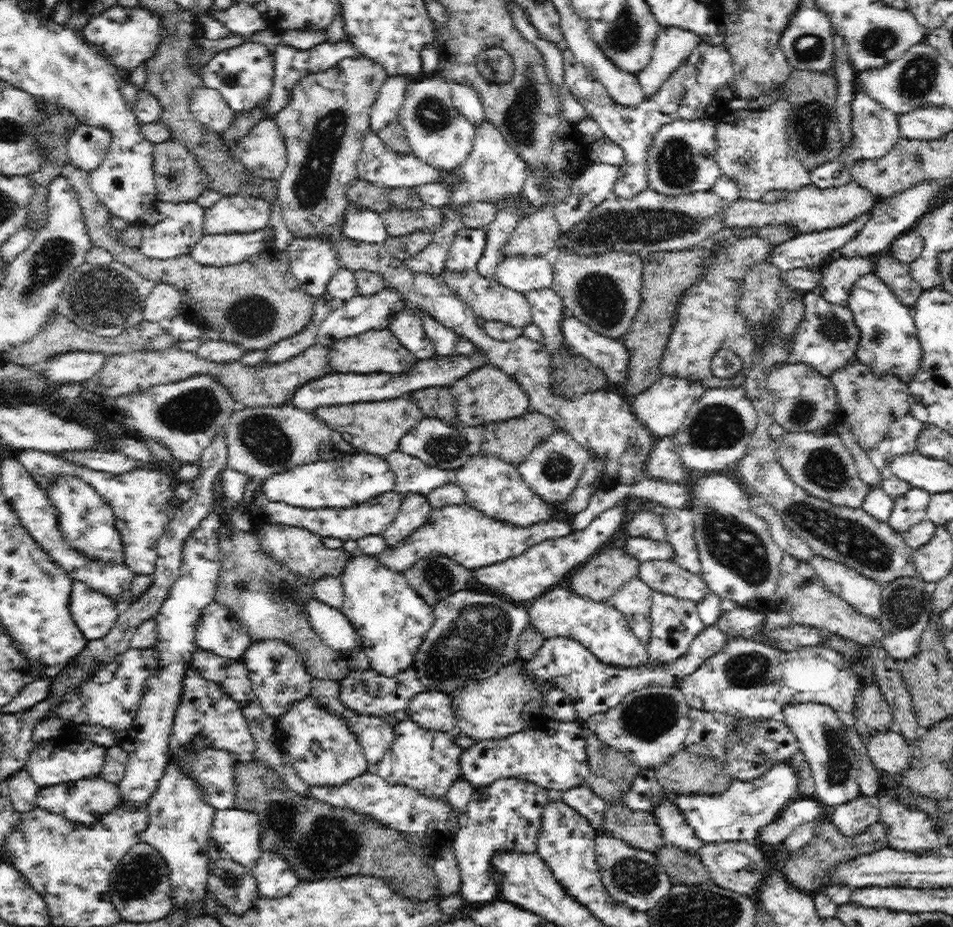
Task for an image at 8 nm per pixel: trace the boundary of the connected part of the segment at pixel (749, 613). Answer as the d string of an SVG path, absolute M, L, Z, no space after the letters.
M736 606L725 612L718 620L718 630L725 632L728 636L742 636L746 630L754 630L759 627L767 613L754 611L744 606Z

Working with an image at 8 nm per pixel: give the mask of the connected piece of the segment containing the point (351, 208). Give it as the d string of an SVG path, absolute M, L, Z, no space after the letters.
M356 203L348 205L343 224L344 237L358 244L378 246L389 237L380 213L358 206Z

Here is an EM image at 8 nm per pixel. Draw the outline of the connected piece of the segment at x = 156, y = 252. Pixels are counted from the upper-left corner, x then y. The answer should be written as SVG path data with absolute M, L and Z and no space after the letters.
M156 200L153 207L136 222L140 227L141 243L138 248L149 258L168 259L189 255L192 248L205 236L203 231L205 208L192 202L162 202Z

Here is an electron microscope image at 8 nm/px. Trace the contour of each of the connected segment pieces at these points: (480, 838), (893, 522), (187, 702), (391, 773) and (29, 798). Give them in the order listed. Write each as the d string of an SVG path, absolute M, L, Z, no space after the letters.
M504 778L492 782L489 786L476 788L472 800L467 806L467 818L464 826L456 831L453 850L460 869L460 896L475 905L494 902L499 896L499 884L503 874L495 870L495 858L500 854L517 852L518 854L536 854L537 838L541 824L541 811L551 802L549 791L536 784L520 781L516 778Z
M912 487L904 496L895 498L894 510L890 514L887 523L896 533L910 530L914 524L928 521L926 510L930 502L931 494L927 490Z
M192 666L188 668L182 688L174 717L170 752L187 746L194 740L194 736L200 736L212 749L228 751L235 762L250 762L256 744L249 732L246 718L242 715L240 704L228 698L216 683L200 678Z
M410 719L396 722L394 728L395 740L392 747L384 754L380 762L370 768L369 773L384 778L384 781L392 784L392 786L411 787L414 791L420 792L420 795L430 796L431 798L445 796L456 780L463 779L463 767L459 765L459 761L463 757L464 750L454 744L453 733L427 730L416 725L416 722Z
M24 768L6 780L5 788L16 812L22 814L37 808L37 795L41 788Z

